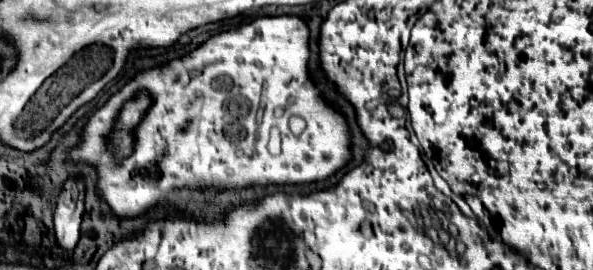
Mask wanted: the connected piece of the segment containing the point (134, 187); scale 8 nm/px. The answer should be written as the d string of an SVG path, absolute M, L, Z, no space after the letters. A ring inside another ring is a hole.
M264 16L238 30L210 38L194 54L174 60L166 68L138 74L90 118L74 158L96 164L100 196L116 216L136 216L146 212L152 204L162 202L174 188L212 186L214 192L218 192L254 184L304 184L330 178L350 160L350 134L344 116L334 112L334 108L320 98L312 80L308 80L308 26L296 16ZM142 90L148 92L152 104L134 130L132 154L128 158L118 158L108 150L108 138L126 100L132 100ZM292 116L302 116L306 120L302 134L292 134L288 126ZM272 126L278 126L282 132L282 152L278 156L268 152Z

